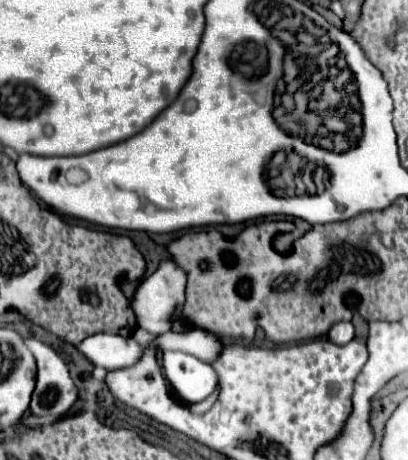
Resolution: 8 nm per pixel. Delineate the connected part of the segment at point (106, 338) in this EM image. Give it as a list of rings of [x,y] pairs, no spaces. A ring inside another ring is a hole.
[[[111,333],[91,335],[83,339],[77,345],[77,349],[93,365],[103,367],[107,371],[131,367],[145,353],[145,347],[137,343],[133,337],[121,337],[121,335],[111,335]]]

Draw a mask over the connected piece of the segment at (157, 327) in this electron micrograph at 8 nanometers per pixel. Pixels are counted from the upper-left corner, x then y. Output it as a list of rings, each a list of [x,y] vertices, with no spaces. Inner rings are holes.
[[[167,259],[151,277],[139,283],[131,299],[131,309],[141,329],[149,331],[151,335],[161,335],[171,329],[171,319],[181,311],[183,303],[185,303],[185,271]]]

